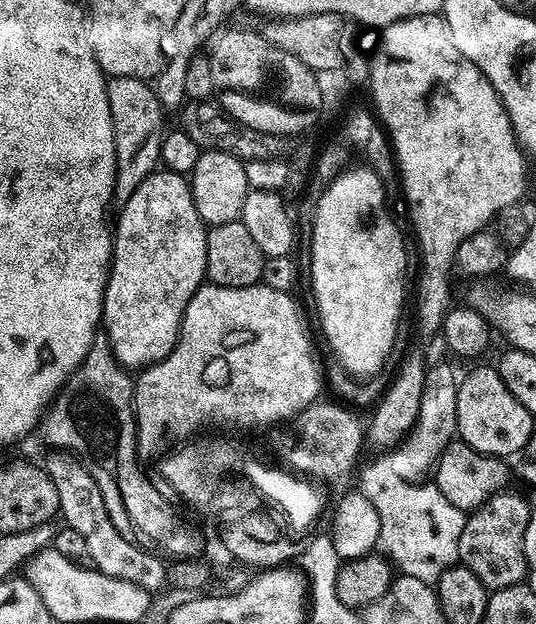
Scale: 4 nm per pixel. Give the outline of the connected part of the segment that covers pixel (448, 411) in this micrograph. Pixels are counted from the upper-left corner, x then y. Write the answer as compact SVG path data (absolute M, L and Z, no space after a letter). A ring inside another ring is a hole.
M439 362L436 366L432 365L427 372L427 379L425 380L425 388L423 389L423 403L421 404L421 412L419 413L418 425L416 425L413 433L410 435L409 443L411 447L408 448L404 454L395 452L391 454L393 460L393 469L397 475L401 476L404 484L415 484L420 481L419 478L423 473L430 471L432 467L438 463L439 455L442 454L443 449L447 443L456 437L457 431L455 425L457 424L457 392L459 391L459 382L455 374L451 371L451 366L447 362Z

